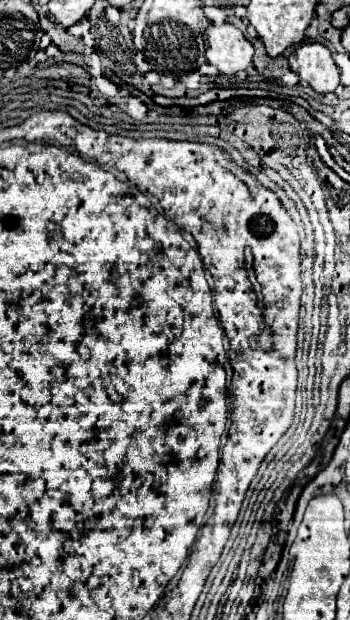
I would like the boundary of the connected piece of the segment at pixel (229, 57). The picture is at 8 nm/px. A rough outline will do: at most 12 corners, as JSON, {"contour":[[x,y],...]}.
{"contour":[[230,23],[204,33],[206,59],[222,75],[252,65],[254,47]]}

